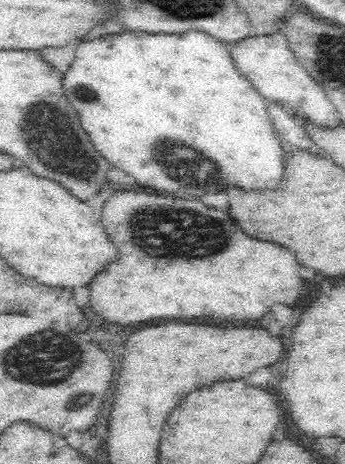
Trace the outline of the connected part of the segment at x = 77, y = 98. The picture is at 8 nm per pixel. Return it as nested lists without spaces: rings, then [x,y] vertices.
[[[123,29],[114,34],[104,34],[98,38],[82,38],[76,46],[76,56],[66,72],[60,76],[60,88],[66,96],[66,100],[72,104],[72,108],[78,115],[78,120],[88,134],[94,148],[100,152],[102,158],[106,158],[112,166],[120,168],[122,172],[136,178],[140,184],[156,186],[168,192],[174,192],[178,188],[186,188],[192,196],[203,193],[216,193],[224,188],[224,184],[240,184],[242,188],[272,188],[282,174],[283,150],[278,145],[276,133],[268,121],[266,107],[260,99],[259,92],[241,74],[236,72],[234,64],[230,62],[230,55],[226,51],[226,45],[216,40],[213,36],[199,30],[182,30],[182,32],[146,32],[145,30]]]

